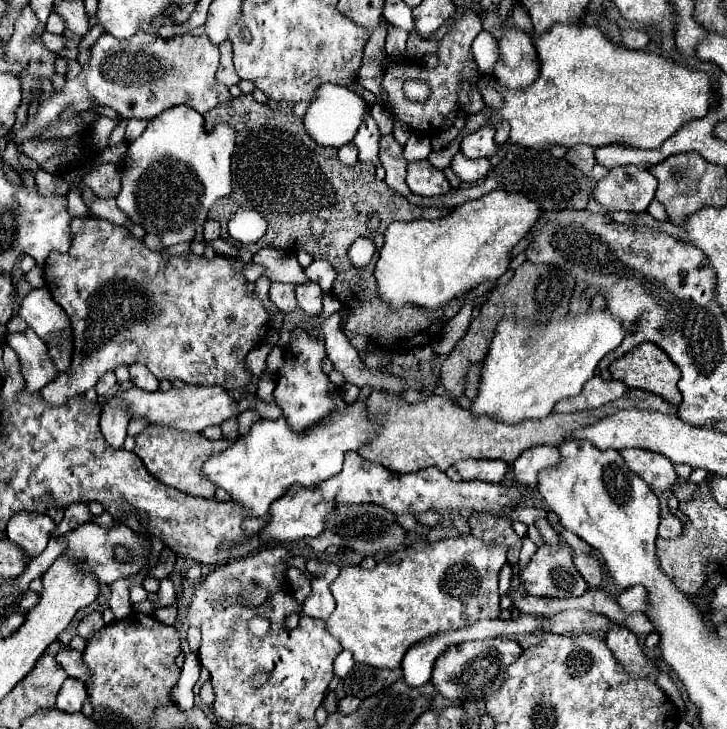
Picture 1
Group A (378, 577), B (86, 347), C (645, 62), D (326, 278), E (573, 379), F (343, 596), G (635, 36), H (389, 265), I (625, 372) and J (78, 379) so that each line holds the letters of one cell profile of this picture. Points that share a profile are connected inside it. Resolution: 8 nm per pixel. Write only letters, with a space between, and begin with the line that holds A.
A F
B J
C
D
E
G
H
I

